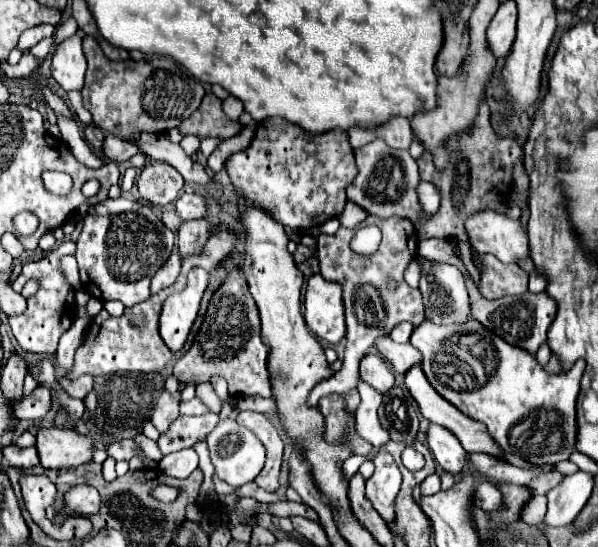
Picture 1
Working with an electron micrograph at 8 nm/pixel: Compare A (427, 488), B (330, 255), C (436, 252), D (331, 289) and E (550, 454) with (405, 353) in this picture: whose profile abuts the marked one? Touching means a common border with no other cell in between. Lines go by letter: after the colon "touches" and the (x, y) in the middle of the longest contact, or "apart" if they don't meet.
A: apart
B: touches (380, 337)
C: apart
D: apart
E: touches (418, 350)

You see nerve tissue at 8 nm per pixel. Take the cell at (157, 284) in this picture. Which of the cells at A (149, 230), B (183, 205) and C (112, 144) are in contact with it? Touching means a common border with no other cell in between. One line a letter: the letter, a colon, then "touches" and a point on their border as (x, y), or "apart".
A: touches (158, 270)
B: apart
C: apart

